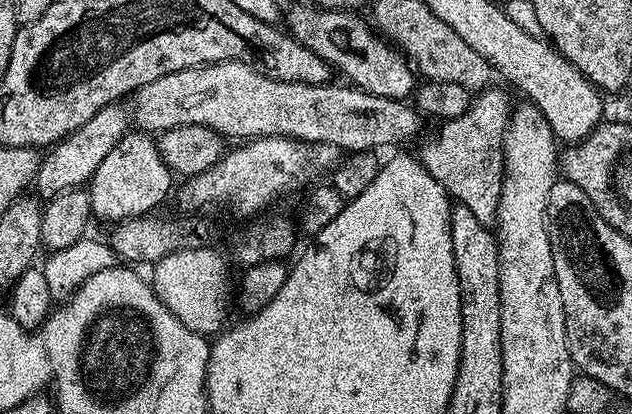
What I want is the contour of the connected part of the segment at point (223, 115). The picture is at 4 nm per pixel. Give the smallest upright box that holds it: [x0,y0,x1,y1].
[133,62,425,152]

